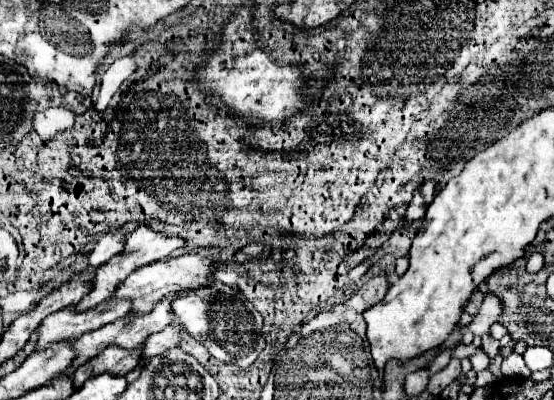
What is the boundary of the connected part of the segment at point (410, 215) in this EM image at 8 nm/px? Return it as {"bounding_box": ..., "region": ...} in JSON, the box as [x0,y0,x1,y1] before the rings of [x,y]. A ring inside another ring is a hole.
{"bounding_box":[405,191,425,221],"region":[[[417,191],[415,197],[413,197],[413,201],[411,201],[411,205],[409,205],[409,209],[407,209],[405,221],[413,221],[413,219],[417,219],[417,217],[423,215],[423,213],[425,213],[425,209],[423,209],[423,197],[421,197],[419,191]]]}

